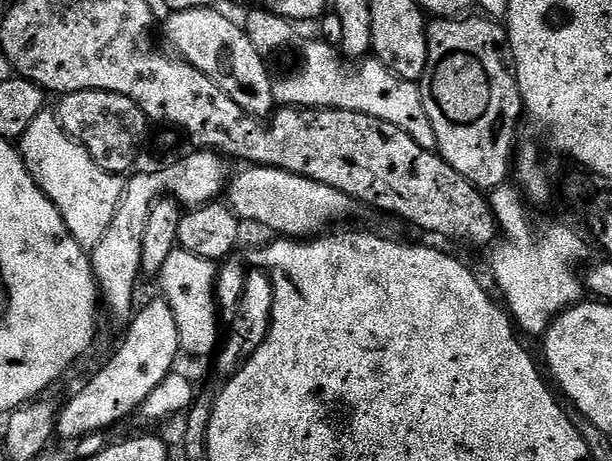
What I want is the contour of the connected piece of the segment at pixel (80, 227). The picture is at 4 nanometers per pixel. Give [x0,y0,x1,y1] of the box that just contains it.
[18,109,125,249]

